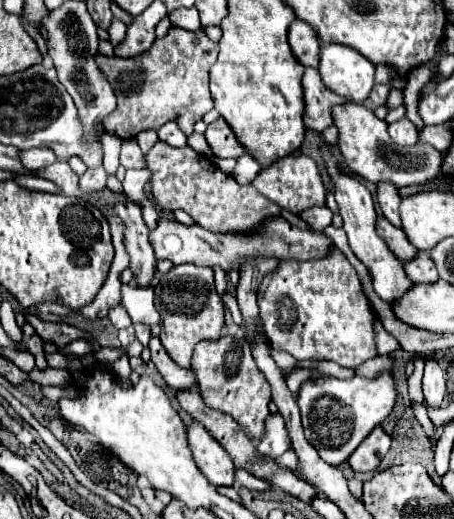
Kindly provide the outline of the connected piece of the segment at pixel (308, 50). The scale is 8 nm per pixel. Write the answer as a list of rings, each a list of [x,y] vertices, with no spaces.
[[[295,20],[289,26],[289,44],[295,54],[295,58],[303,66],[319,66],[319,36],[313,26],[309,26],[303,20]]]

